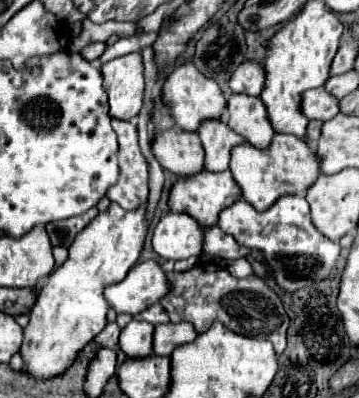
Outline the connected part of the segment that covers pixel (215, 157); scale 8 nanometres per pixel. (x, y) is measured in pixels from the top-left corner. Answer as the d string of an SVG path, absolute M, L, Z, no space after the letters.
M205 120L197 134L201 136L205 148L205 170L223 172L229 168L229 152L233 146L243 144L245 138L235 134L225 122L221 120Z

